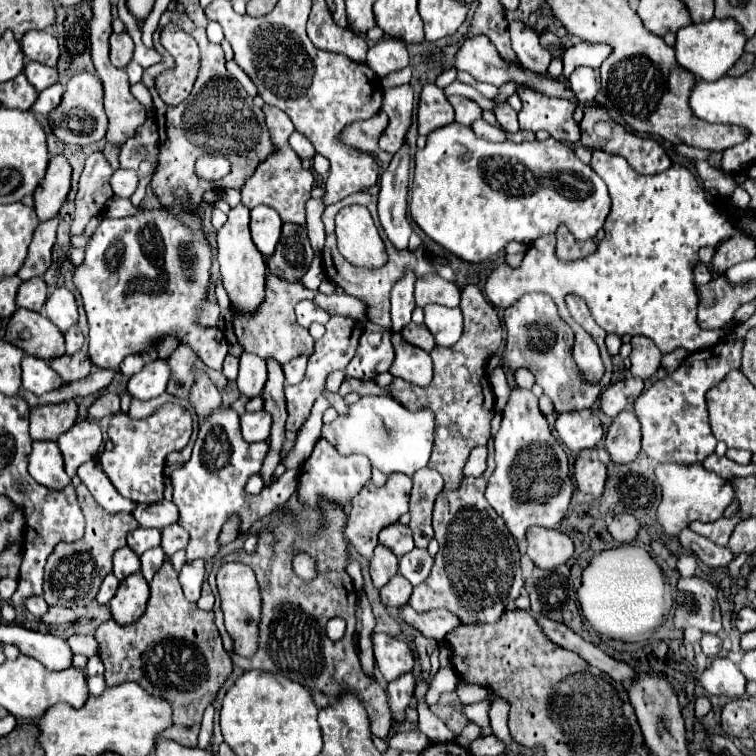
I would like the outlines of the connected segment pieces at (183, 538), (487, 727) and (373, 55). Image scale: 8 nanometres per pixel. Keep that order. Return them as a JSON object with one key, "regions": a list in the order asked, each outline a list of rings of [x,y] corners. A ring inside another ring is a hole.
{"regions":[[[[179,524],[167,526],[161,534],[163,534],[161,548],[165,550],[167,556],[173,556],[177,550],[183,550],[187,546],[187,542],[189,542],[189,534]]],[[[489,690],[489,698],[471,706],[465,706],[465,714],[481,728],[481,738],[485,736],[491,736],[493,730],[491,730],[491,724],[489,724],[489,706],[491,706],[491,700],[493,700],[493,690]]],[[[381,40],[373,44],[367,52],[367,66],[379,78],[385,78],[391,72],[403,70],[407,64],[409,64],[409,54],[405,44],[399,40]]]]}

